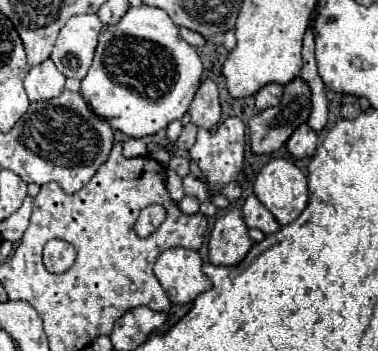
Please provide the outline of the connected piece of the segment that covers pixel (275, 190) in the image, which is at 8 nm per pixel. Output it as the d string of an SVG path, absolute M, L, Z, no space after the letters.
M289 159L269 161L253 183L253 193L281 225L295 221L307 207L307 177Z

